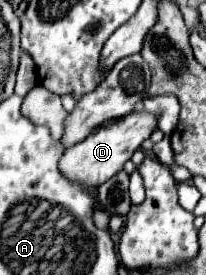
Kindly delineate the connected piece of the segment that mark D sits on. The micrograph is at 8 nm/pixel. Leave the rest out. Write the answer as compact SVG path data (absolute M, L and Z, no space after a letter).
M147 110L131 112L129 116L123 116L119 120L105 122L101 128L93 130L83 142L71 146L63 158L59 160L59 168L63 174L67 174L69 180L81 184L83 188L97 188L111 176L115 176L119 170L123 170L123 164L131 160L133 152L141 148L143 140L149 140L151 134L157 130L159 116Z

